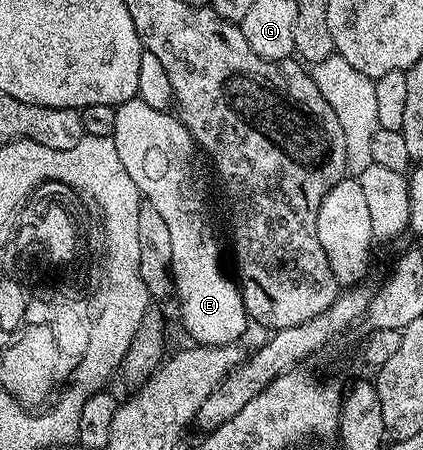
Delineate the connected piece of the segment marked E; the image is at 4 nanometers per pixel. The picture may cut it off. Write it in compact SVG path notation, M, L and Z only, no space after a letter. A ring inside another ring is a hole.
M137 97L130 99L127 103L120 103L116 111L116 127L112 136L116 145L116 153L120 156L120 161L124 164L124 169L128 169L128 177L132 177L132 181L136 185L138 194L142 196L145 202L152 205L152 209L156 209L156 213L160 213L160 217L164 217L165 223L168 225L168 234L172 241L172 261L170 262L170 273L172 276L172 291L178 295L178 307L182 310L182 323L186 326L186 331L191 335L195 344L204 347L222 347L226 343L237 344L238 338L246 331L246 323L248 324L248 316L246 314L246 306L242 300L242 288L238 286L233 278L226 276L226 271L222 268L222 247L218 244L218 235L214 232L214 227L209 223L207 216L200 211L197 215L190 215L190 211L182 211L182 203L178 203L178 124L182 122L177 114L170 111L161 111L160 109L152 109L152 105L144 105L144 101Z

